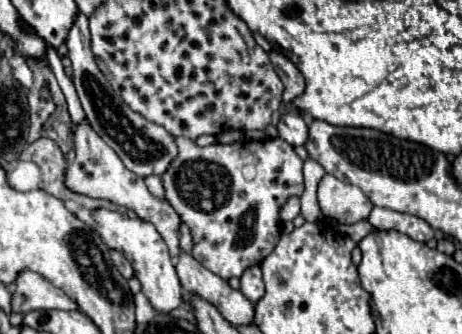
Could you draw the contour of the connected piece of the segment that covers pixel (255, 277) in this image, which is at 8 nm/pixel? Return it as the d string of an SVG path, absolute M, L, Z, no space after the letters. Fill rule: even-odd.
M254 266L250 270L246 270L246 274L242 274L240 278L240 292L250 298L252 302L258 302L264 296L264 282L262 282L262 272L260 266Z

